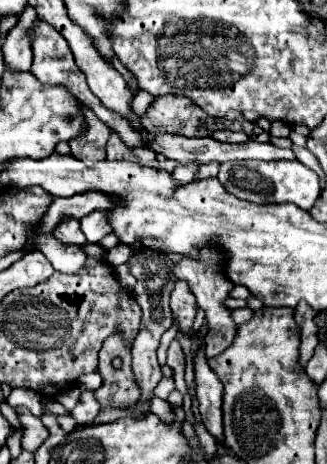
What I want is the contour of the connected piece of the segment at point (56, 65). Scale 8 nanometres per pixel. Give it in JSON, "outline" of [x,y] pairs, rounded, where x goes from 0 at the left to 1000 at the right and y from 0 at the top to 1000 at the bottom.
{"outline":[[[119,47],[113,60],[101,60],[101,142],[95,142],[95,159],[113,164],[113,172],[138,177],[138,181],[162,181],[162,185],[199,185],[248,224],[272,228],[333,276],[358,280],[364,293],[376,297],[376,306],[388,306],[394,315],[437,315],[431,293],[419,293],[413,280],[401,280],[401,272],[382,263],[382,254],[370,254],[364,246],[346,246],[339,237],[327,237],[303,211],[272,194],[266,177],[260,177],[260,159],[248,159],[248,151],[235,147],[223,116],[211,108],[211,95],[199,91],[199,82],[187,82],[187,73],[174,73],[174,65],[162,56],[150,56],[144,47]]]}

